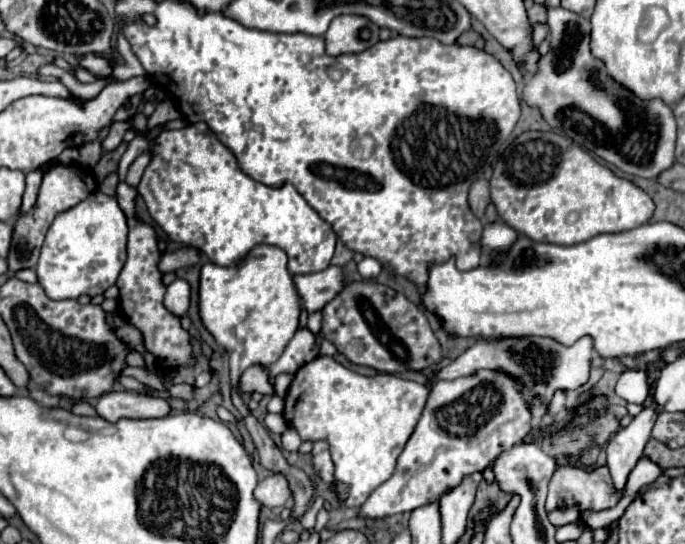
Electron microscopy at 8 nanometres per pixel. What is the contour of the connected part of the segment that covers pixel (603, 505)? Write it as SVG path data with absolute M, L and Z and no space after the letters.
M563 465L555 471L549 483L549 495L545 509L553 511L559 505L579 507L581 511L593 509L609 509L615 507L623 493L617 493L611 483L611 475L607 467L599 467L595 471L583 471L579 467Z

